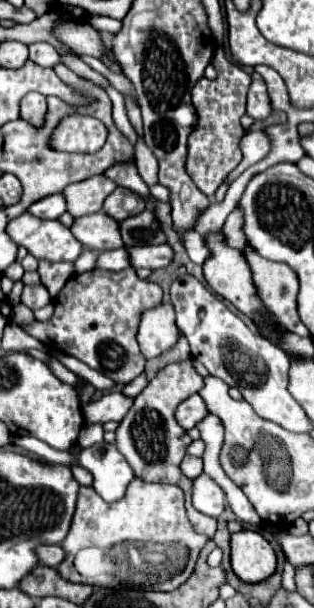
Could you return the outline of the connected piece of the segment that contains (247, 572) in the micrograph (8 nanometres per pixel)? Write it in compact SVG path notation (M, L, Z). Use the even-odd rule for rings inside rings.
M239 531L231 537L231 567L239 579L259 583L277 569L277 555L257 531Z

